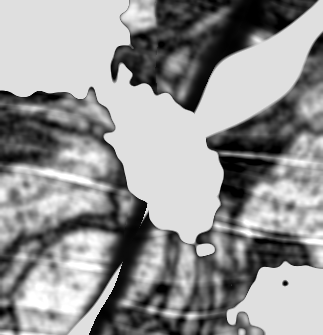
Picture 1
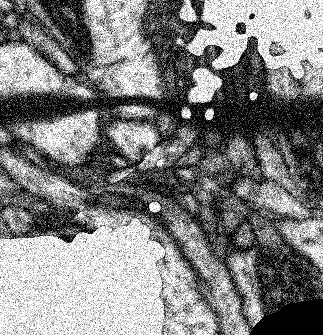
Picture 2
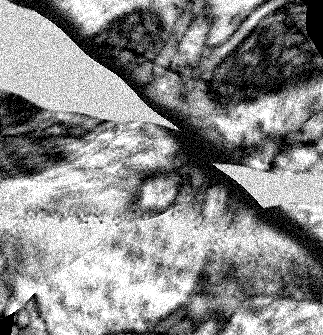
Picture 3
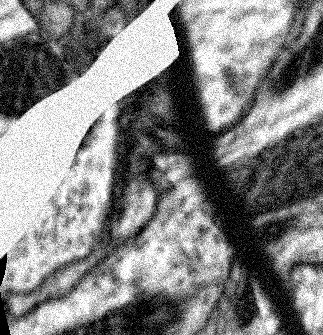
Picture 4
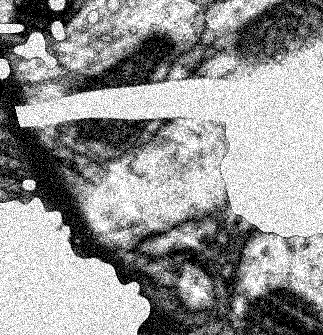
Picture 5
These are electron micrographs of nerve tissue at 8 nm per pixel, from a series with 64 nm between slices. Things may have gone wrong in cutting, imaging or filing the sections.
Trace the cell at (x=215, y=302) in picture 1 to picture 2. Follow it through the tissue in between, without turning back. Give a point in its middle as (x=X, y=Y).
(x=17, y=221)

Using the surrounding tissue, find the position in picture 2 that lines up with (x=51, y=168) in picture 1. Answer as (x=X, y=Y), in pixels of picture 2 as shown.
(x=159, y=91)

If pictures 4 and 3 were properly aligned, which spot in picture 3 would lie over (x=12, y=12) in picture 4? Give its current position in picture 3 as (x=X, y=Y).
(x=314, y=328)

